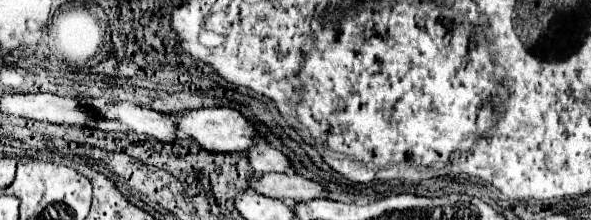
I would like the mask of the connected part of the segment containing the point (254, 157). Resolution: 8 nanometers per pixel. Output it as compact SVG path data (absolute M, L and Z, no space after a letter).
M263 143L255 145L253 149L247 149L247 157L257 175L265 175L271 171L287 173L293 169L291 161L281 151L277 151L275 147L263 147Z

